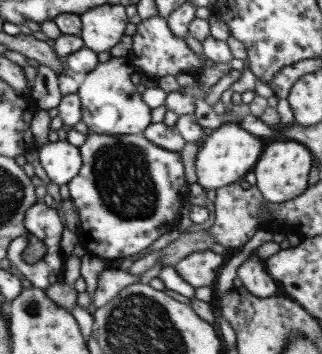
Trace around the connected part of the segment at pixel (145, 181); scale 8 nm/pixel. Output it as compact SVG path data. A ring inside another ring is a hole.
M89 132L87 134L86 141L79 148L83 162L78 175L68 182L67 185L71 195L70 199L74 202L74 205L76 205L78 219L80 219L80 224L77 229L77 231L79 231L77 233L79 244L86 248L86 251L90 255L93 255L96 258L102 258L106 262L118 260L120 258L126 259L141 253L144 249L151 246L159 236L177 229L179 223L179 211L185 206L189 191L189 183L185 176L185 167L181 158L181 152L168 151L163 147L158 147L158 145L154 145L154 143L148 141L148 139L141 134L115 136L112 134L99 134L94 132Z

